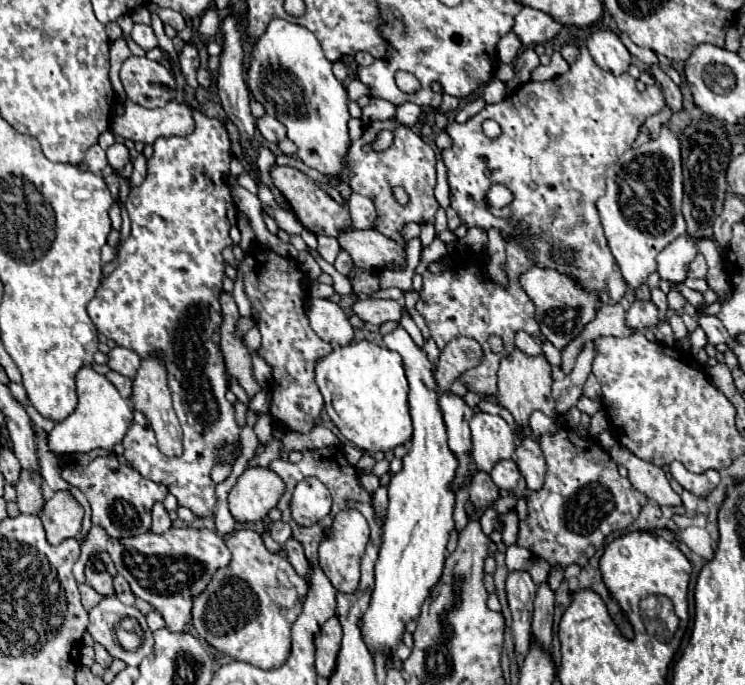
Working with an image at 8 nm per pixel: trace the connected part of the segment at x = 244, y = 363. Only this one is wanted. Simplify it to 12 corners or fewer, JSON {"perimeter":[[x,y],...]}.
{"perimeter":[[222,291],[220,349],[230,381],[252,399],[262,387],[254,379],[252,355],[236,335],[238,307]]}

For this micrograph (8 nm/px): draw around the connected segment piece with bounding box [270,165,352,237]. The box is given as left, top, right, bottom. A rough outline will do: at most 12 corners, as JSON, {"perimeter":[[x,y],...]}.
{"perimeter":[[274,165],[272,181],[296,219],[314,235],[352,225],[306,173]]}

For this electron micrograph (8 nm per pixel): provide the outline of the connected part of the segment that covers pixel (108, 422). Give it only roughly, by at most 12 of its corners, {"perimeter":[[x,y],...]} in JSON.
{"perimeter":[[82,367],[78,407],[48,433],[56,455],[112,449],[132,407]]}

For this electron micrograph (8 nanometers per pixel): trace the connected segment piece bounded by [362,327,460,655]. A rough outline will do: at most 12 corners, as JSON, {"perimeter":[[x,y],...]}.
{"perimeter":[[404,327],[384,337],[410,383],[414,435],[388,485],[376,585],[362,617],[396,651],[440,581],[454,529],[434,365]]}

